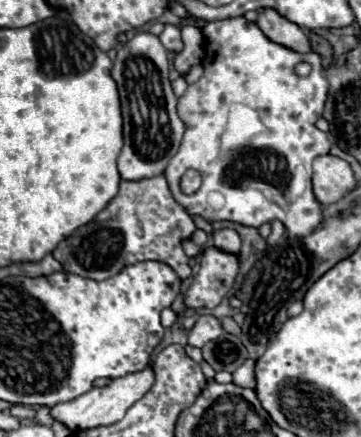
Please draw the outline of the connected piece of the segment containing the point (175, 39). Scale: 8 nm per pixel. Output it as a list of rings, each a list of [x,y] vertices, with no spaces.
[[[166,25],[166,29],[160,33],[160,41],[168,51],[174,51],[174,53],[182,51],[182,47],[184,47],[182,37],[180,37],[180,27],[176,27],[176,25]]]

